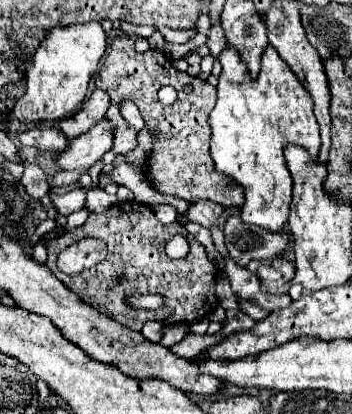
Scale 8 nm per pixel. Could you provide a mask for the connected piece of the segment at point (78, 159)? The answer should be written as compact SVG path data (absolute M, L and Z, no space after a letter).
M105 117L99 125L91 127L87 133L75 137L71 147L57 157L57 165L65 171L89 169L93 167L113 145L113 123Z

